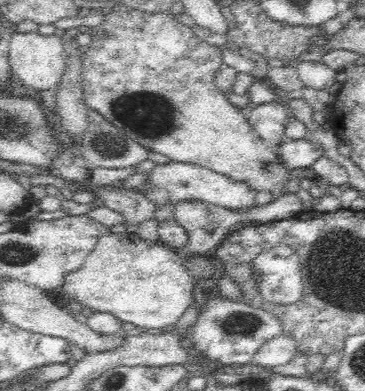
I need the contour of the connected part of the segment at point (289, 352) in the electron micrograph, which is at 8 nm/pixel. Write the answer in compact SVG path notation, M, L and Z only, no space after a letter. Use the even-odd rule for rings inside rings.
M281 333L279 336L268 340L255 354L253 364L270 369L273 366L283 366L293 360L296 354L296 342L288 334Z

